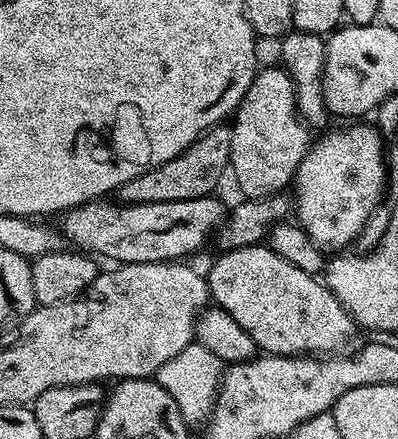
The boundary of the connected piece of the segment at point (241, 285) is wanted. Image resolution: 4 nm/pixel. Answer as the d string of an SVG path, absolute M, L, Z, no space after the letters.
M257 244L255 246L243 246L237 250L226 250L219 255L221 258L213 264L209 270L206 270L208 279L208 292L211 301L215 305L220 306L226 312L230 312L230 316L234 316L234 320L238 320L238 324L242 324L242 328L246 328L246 332L250 332L250 336L256 341L257 347L265 354L302 354L305 356L332 356L340 350L352 338L352 333L358 330L356 322L348 313L341 302L336 299L334 292L330 292L327 286L319 277L302 272L302 268L298 268L294 264L290 264L290 260L282 260L282 256L278 256L266 244Z

